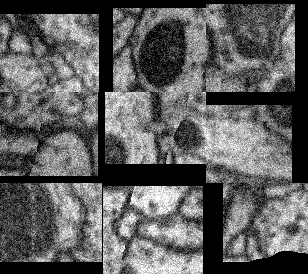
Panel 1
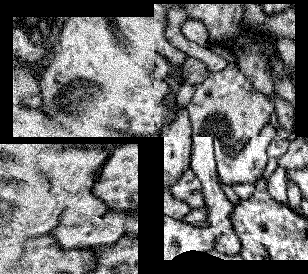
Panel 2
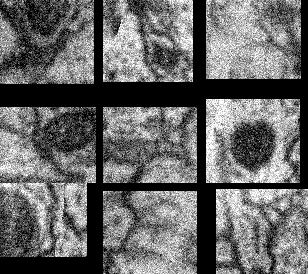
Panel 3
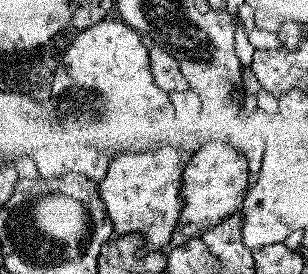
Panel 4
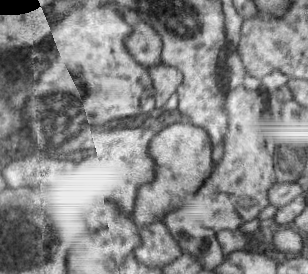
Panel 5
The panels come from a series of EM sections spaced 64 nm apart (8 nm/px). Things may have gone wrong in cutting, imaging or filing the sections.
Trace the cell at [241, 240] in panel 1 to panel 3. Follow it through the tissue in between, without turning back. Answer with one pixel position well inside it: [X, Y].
[221, 252]

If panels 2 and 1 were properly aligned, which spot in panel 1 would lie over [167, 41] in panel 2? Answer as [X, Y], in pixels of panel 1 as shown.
[10, 46]

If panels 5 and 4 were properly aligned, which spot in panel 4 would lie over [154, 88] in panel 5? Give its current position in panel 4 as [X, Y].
[166, 111]

